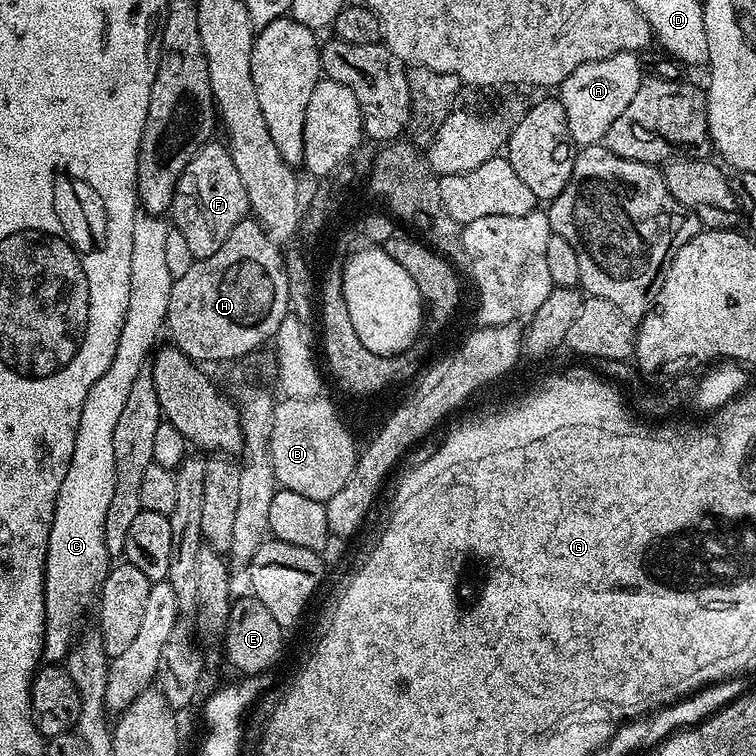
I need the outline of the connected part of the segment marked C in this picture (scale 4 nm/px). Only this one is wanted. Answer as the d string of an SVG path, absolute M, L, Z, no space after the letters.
M140 218L134 226L134 246L130 254L130 306L126 310L126 318L122 322L122 330L118 338L118 346L114 350L114 358L110 366L94 386L90 386L90 394L86 394L86 402L82 406L82 418L78 422L74 454L70 462L70 470L66 470L66 478L62 478L60 492L56 495L56 509L52 519L52 529L48 539L48 553L44 567L44 651L49 661L60 662L65 659L74 644L77 635L76 623L80 620L80 611L88 604L88 599L97 595L98 589L110 567L110 557L104 545L104 523L106 510L110 510L110 498L114 498L114 426L122 415L122 405L130 395L130 386L134 386L137 377L145 369L146 361L153 351L152 339L161 331L165 331L168 323L168 307L170 306L170 290L173 278L166 266L166 236L170 224L164 218Z

